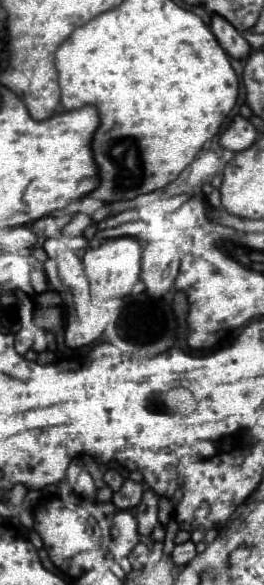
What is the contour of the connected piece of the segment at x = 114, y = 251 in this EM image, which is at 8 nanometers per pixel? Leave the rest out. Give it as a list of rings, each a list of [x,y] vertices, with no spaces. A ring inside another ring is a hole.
[[[111,238],[105,240],[97,248],[89,248],[83,256],[83,266],[85,274],[91,284],[91,294],[97,300],[107,300],[115,296],[127,296],[131,294],[135,282],[139,280],[141,274],[141,246],[135,238]]]

